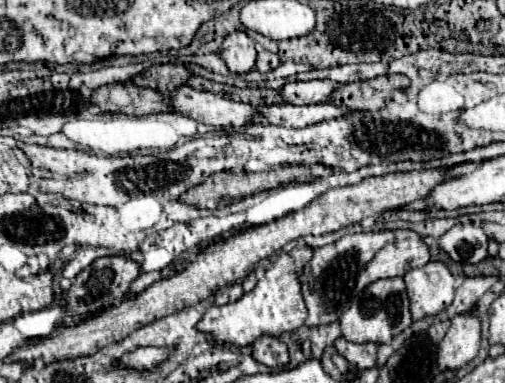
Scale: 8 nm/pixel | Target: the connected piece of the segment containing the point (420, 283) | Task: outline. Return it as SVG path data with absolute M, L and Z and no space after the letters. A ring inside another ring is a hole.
M430 261L424 267L410 269L404 275L412 319L436 315L454 299L454 275L440 261Z

